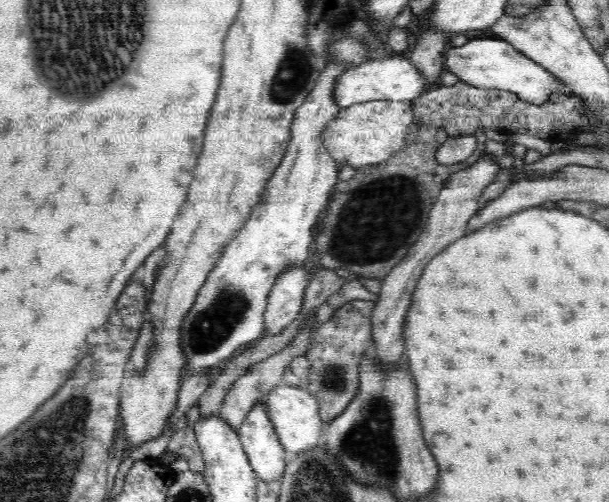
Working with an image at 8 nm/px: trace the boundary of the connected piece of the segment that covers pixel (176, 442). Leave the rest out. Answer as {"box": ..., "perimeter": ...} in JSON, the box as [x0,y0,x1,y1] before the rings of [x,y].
{"box":[168,423,205,473],"perimeter":[[[187,423],[185,428],[174,432],[171,441],[169,441],[168,454],[185,458],[188,461],[189,470],[195,473],[202,473],[205,469],[203,454],[197,443],[193,423]]]}

